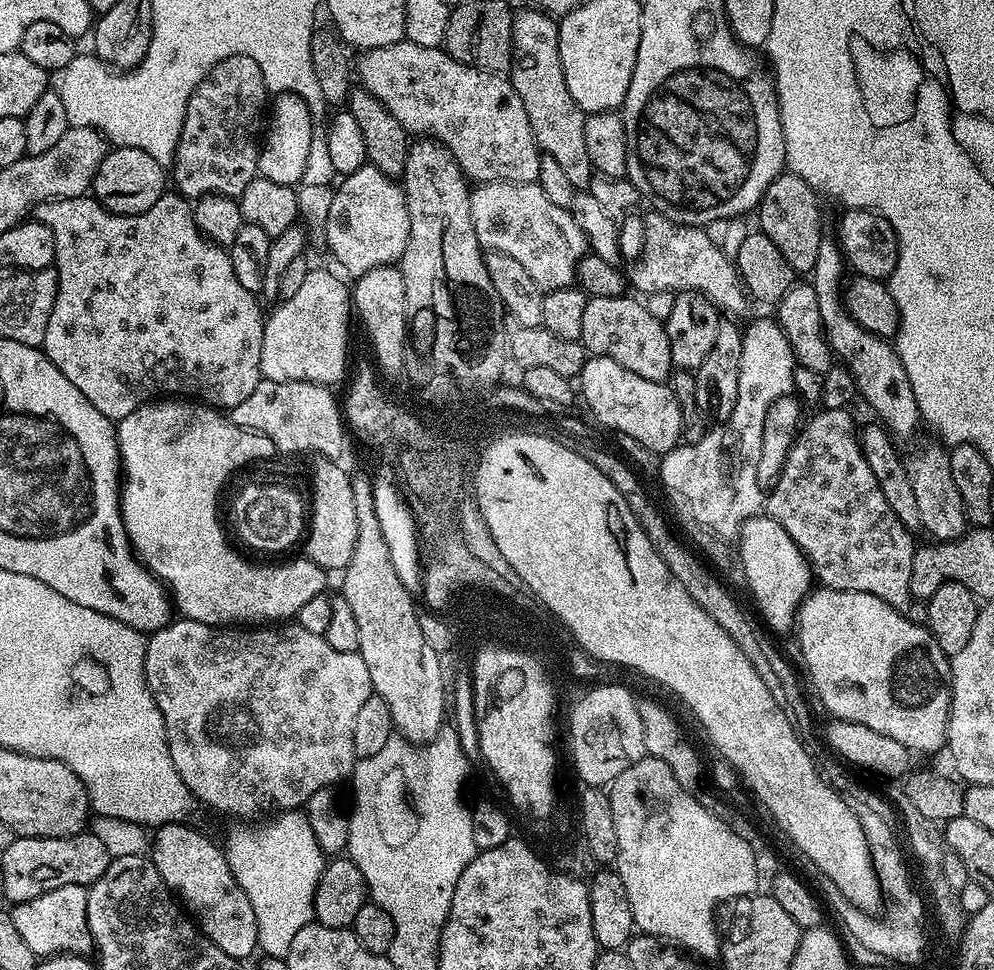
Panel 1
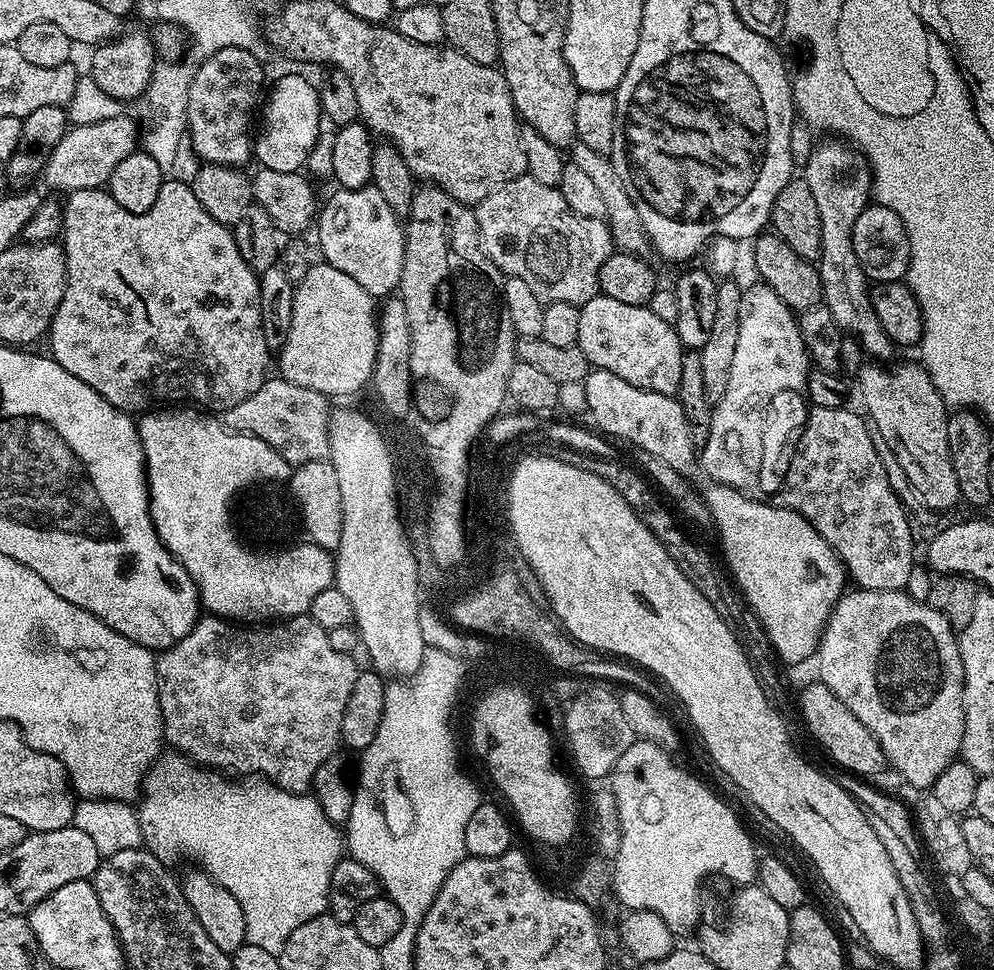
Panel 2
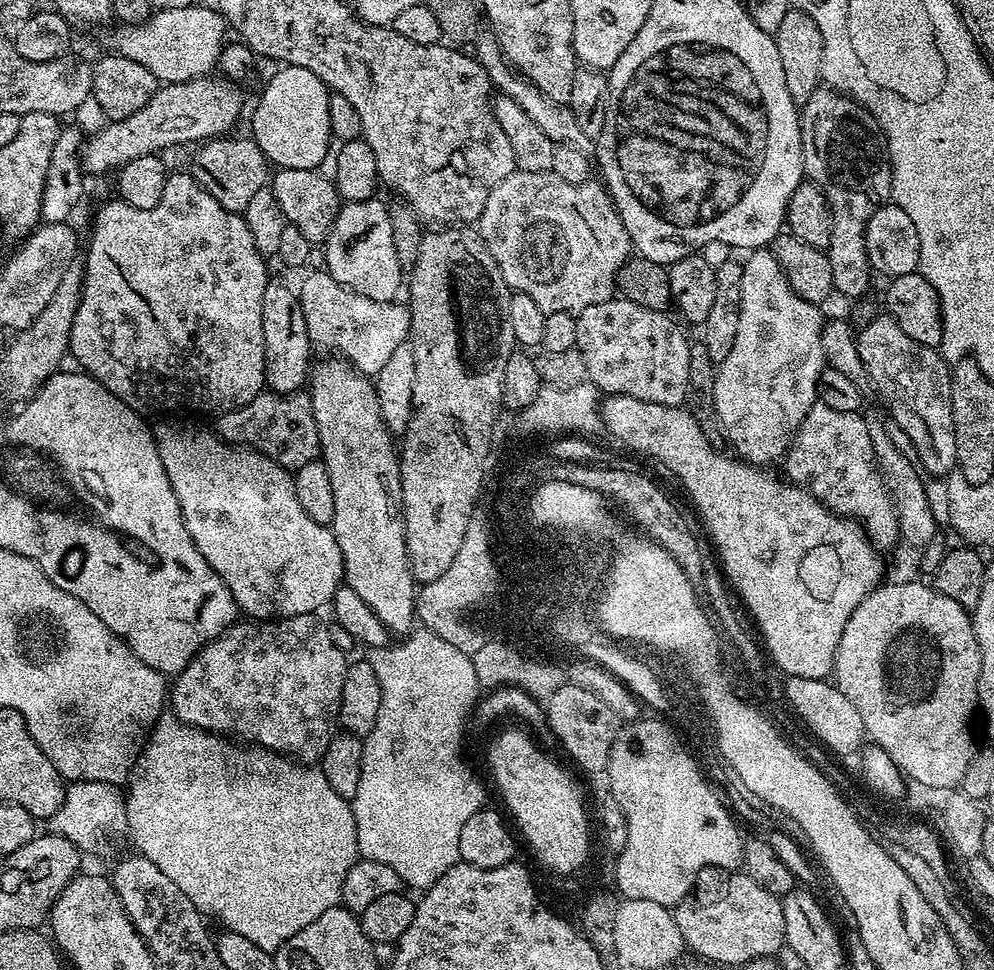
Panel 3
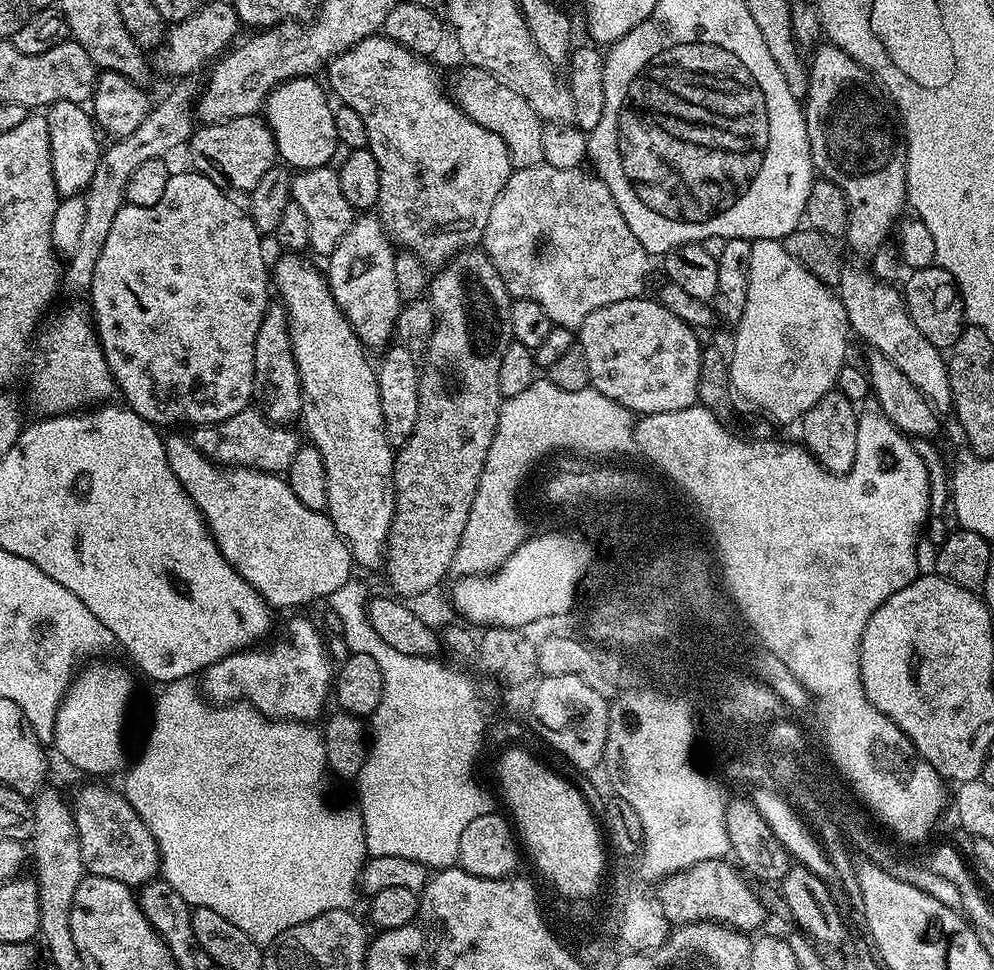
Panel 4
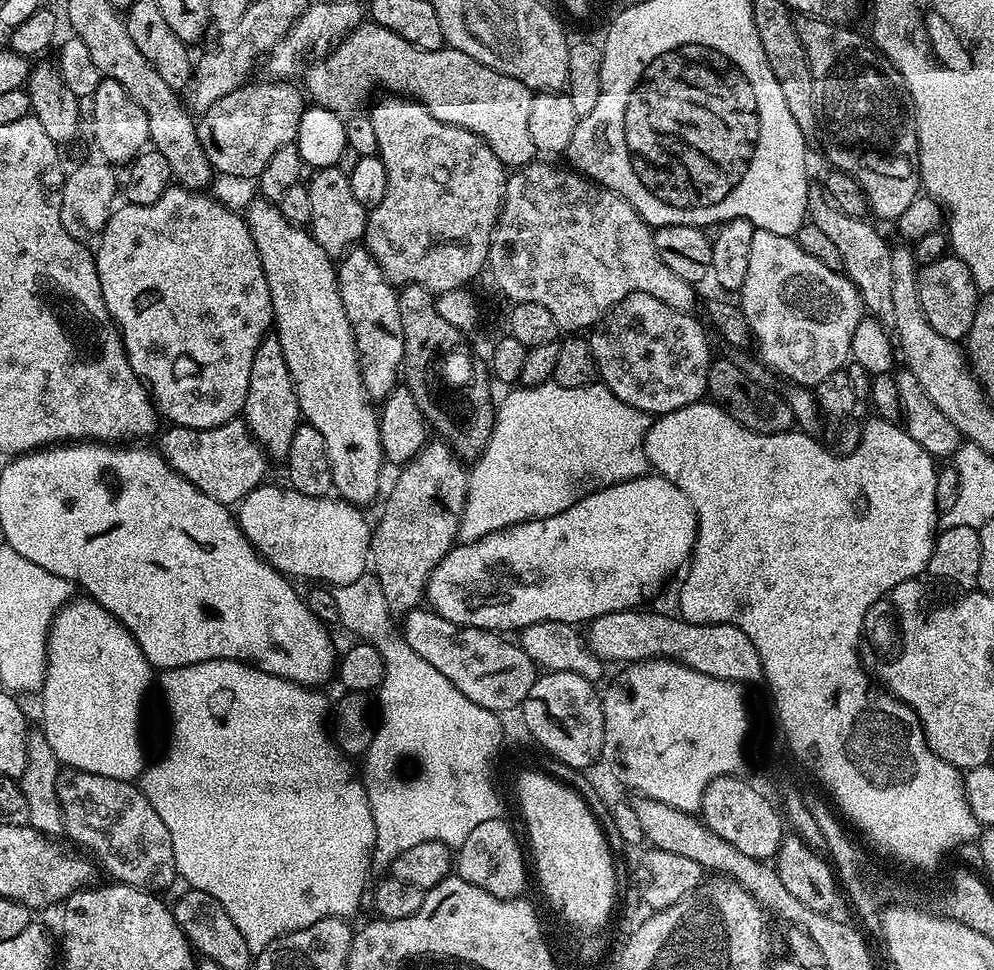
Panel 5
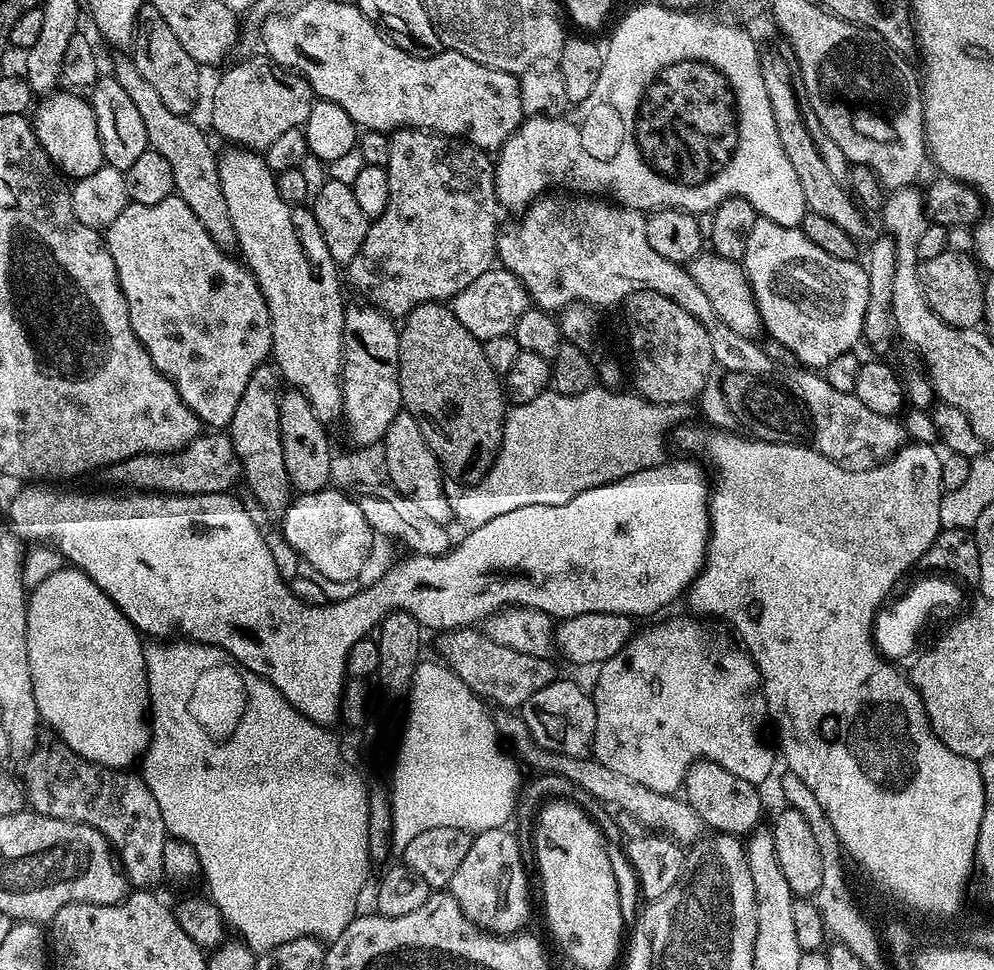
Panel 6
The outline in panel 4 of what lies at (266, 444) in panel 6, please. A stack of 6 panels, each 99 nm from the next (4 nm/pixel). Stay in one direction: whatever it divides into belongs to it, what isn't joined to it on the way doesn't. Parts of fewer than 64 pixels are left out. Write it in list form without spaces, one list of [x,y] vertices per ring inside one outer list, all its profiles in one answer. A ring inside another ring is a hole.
[[[269,303],[258,326],[258,338],[254,338],[254,390],[255,407],[267,420],[276,424],[292,426],[301,419],[302,386],[298,378],[298,366],[294,362],[294,350],[290,342],[288,315],[283,304]]]

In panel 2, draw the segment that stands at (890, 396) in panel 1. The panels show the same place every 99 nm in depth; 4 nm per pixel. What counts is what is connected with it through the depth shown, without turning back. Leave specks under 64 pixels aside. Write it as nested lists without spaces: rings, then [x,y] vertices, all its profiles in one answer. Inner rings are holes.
[[[843,139],[824,140],[808,156],[804,164],[802,178],[810,186],[814,194],[814,202],[818,206],[818,218],[822,218],[822,250],[818,267],[822,278],[822,301],[825,308],[834,314],[834,322],[840,327],[841,333],[855,338],[864,351],[865,357],[880,358],[876,356],[888,356],[894,351],[894,345],[886,330],[882,330],[882,322],[878,322],[878,314],[872,309],[872,297],[870,295],[870,281],[868,275],[862,270],[858,262],[858,254],[854,254],[854,222],[858,222],[858,214],[868,207],[872,190],[872,169],[868,167],[868,159],[864,153],[855,147],[849,146]]]

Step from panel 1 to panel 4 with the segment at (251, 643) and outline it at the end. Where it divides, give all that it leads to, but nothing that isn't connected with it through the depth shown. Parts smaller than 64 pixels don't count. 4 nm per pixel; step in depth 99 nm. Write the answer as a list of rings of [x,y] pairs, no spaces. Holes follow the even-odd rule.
[[[294,617],[292,640],[276,640],[273,644],[265,643],[263,646],[245,648],[242,652],[235,652],[214,662],[202,673],[203,691],[216,702],[247,702],[269,718],[301,722],[316,722],[316,719],[319,721],[325,715],[324,703],[330,700],[330,693],[334,688],[334,660],[332,664],[331,658],[328,657],[328,648],[324,645],[325,637],[317,625],[316,628],[306,617]]]

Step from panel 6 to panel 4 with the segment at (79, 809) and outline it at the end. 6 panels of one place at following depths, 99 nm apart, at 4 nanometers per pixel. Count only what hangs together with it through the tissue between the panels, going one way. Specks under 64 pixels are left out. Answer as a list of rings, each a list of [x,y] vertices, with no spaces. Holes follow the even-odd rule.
[[[100,782],[88,783],[92,784],[86,785],[70,804],[85,873],[114,878],[114,882],[122,882],[133,890],[157,879],[161,875],[160,851],[154,834],[150,834],[146,824],[138,818],[123,791],[103,788]]]

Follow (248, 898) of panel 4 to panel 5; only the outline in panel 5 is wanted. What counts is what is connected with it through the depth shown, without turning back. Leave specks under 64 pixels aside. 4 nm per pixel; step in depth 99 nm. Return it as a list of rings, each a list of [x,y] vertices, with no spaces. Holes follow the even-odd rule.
[[[207,660],[170,668],[159,673],[158,688],[159,684],[164,691],[164,704],[168,707],[168,745],[153,764],[151,761],[145,767],[138,786],[146,794],[150,806],[158,810],[158,818],[162,818],[166,830],[170,830],[179,879],[185,880],[188,888],[202,890],[218,901],[222,910],[230,914],[234,926],[238,926],[242,938],[246,938],[246,946],[250,946],[254,954],[287,932],[302,930],[322,918],[352,918],[360,908],[360,899],[368,884],[368,868],[373,867],[372,851],[376,835],[364,781],[360,778],[352,780],[349,757],[337,748],[330,735],[330,700],[328,704],[320,690],[309,690],[290,680],[271,676],[269,672],[253,668],[251,664],[242,664],[239,660]]]

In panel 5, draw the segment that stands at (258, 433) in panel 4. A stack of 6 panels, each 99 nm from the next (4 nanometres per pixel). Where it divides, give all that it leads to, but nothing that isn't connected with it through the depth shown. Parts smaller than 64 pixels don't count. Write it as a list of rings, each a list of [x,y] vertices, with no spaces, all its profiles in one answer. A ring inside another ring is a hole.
[[[243,419],[228,420],[222,426],[214,426],[213,428],[182,428],[172,426],[167,429],[169,432],[164,437],[159,437],[158,451],[160,456],[168,465],[177,472],[182,478],[186,478],[186,482],[190,482],[198,490],[202,490],[202,494],[206,494],[206,498],[214,498],[214,502],[219,504],[227,504],[229,506],[239,505],[240,501],[245,500],[255,488],[265,483],[270,467],[270,461],[264,449],[261,448],[252,436],[247,424]]]

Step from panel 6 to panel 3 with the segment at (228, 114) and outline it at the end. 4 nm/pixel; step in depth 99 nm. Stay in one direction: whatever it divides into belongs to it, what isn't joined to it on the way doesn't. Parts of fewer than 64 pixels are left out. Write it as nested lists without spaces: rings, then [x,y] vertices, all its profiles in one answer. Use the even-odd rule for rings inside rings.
[[[225,134],[214,140],[203,141],[192,160],[190,174],[202,187],[207,190],[226,210],[243,213],[250,198],[258,194],[258,190],[266,187],[270,180],[270,165],[268,159],[256,141],[247,135]]]

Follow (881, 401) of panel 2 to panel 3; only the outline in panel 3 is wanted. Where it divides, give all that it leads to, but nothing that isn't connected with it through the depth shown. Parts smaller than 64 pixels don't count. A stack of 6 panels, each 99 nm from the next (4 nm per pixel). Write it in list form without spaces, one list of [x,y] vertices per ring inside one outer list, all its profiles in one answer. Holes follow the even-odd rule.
[[[887,314],[876,316],[855,337],[871,387],[880,391],[887,410],[909,435],[919,463],[932,476],[947,477],[956,468],[954,414],[952,413],[952,368],[935,348],[914,342],[910,334]]]

